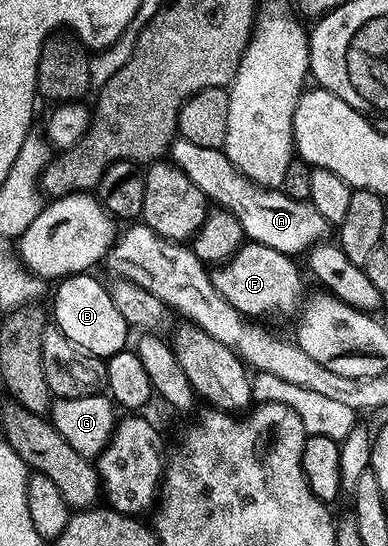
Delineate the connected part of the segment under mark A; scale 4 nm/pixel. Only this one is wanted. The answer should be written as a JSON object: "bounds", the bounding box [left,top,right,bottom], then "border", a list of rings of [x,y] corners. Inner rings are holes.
{"bounds":[170,137,332,257],"border":[[[178,137],[175,138],[171,145],[170,157],[173,163],[186,172],[188,177],[205,193],[209,202],[212,202],[215,206],[224,207],[237,215],[247,240],[264,244],[294,257],[297,256],[296,253],[301,252],[303,254],[311,250],[317,243],[329,238],[328,233],[332,231],[332,227],[316,211],[310,200],[292,198],[279,188],[263,188],[260,184],[255,184],[245,175],[241,175],[233,170],[228,155],[222,149],[202,148],[183,137]]]}

